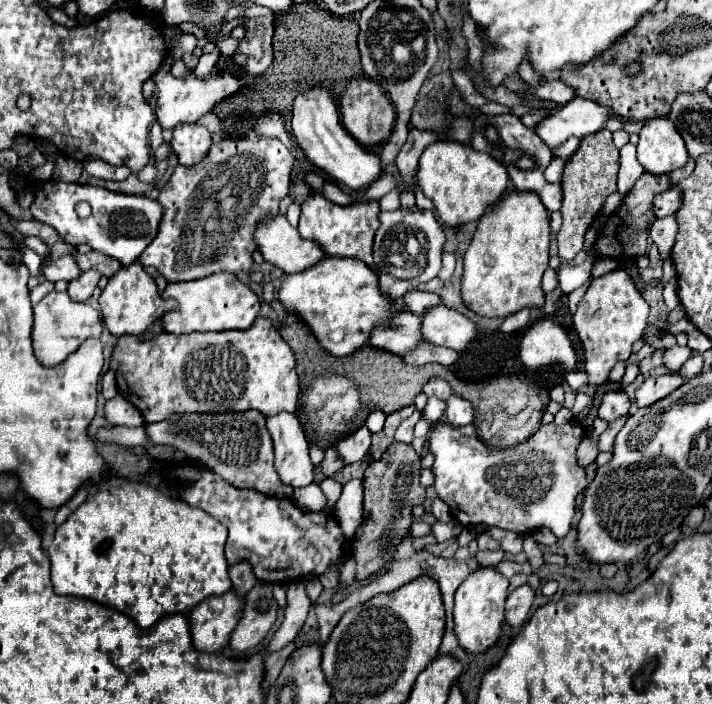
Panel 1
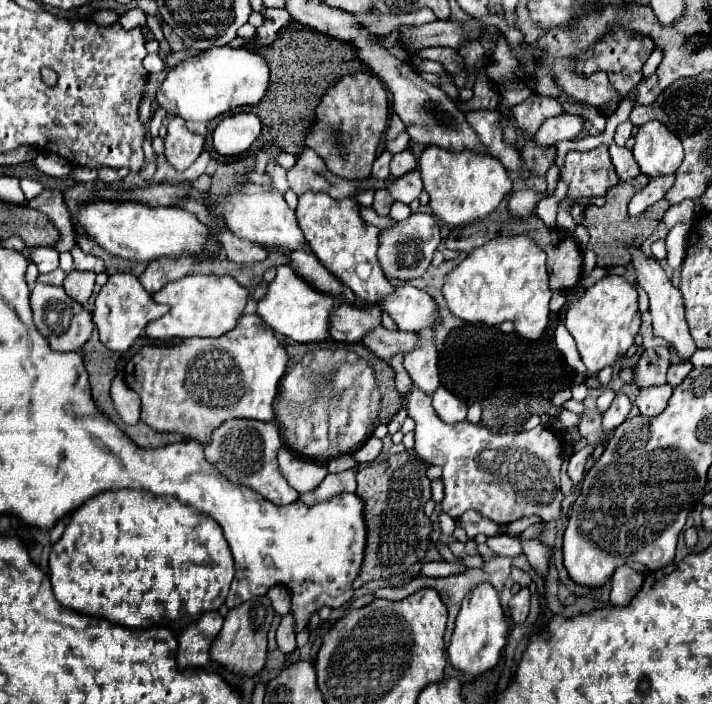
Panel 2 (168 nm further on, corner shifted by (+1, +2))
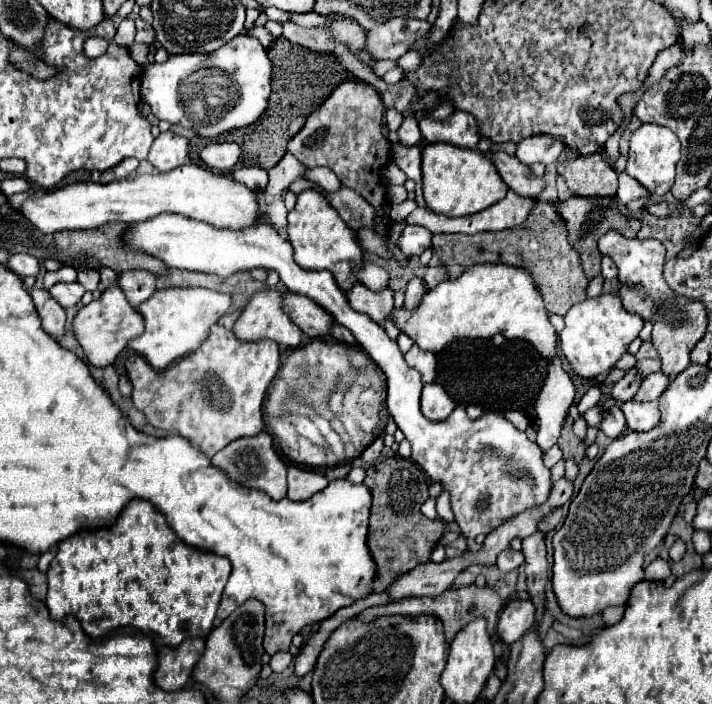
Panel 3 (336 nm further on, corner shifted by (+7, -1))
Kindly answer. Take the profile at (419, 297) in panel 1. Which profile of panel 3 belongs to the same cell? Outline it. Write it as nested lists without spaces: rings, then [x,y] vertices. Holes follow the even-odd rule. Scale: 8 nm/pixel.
[[[303,190],[297,196],[297,206],[289,212],[287,216],[289,222],[289,242],[293,246],[295,252],[295,262],[307,270],[329,270],[337,284],[341,286],[343,292],[349,292],[355,284],[357,284],[357,268],[363,264],[363,250],[361,250],[361,242],[357,242],[357,234],[353,228],[349,228],[337,214],[337,210],[327,202],[327,198],[323,198],[321,194],[317,194],[315,190]]]

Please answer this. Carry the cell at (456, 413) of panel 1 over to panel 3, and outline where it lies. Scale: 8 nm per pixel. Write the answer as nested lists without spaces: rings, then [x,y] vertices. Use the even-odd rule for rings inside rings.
[[[425,384],[423,394],[421,394],[421,412],[429,420],[445,420],[451,412],[455,410],[453,400],[441,390],[441,386]]]

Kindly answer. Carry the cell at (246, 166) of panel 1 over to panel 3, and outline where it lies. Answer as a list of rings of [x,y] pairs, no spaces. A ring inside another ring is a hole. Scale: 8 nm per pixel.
[[[129,270],[119,276],[119,284],[123,286],[127,300],[135,308],[157,290],[155,282],[157,282],[157,276],[151,272],[145,272],[145,270]]]

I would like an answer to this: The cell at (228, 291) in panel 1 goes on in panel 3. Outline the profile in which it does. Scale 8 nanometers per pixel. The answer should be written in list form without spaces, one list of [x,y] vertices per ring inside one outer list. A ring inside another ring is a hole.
[[[199,286],[161,288],[141,306],[137,306],[137,310],[145,318],[145,332],[133,338],[129,342],[129,348],[145,356],[147,362],[151,362],[155,368],[163,370],[177,358],[197,350],[201,342],[205,342],[205,338],[209,336],[211,326],[217,324],[217,320],[229,310],[229,306],[231,306],[231,296],[217,290]]]

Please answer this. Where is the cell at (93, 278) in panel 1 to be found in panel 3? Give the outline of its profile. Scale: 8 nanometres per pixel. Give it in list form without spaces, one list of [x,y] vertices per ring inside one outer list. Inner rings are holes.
[[[69,282],[69,284],[55,284],[49,294],[63,306],[63,308],[69,308],[69,306],[75,306],[81,296],[85,294],[85,288],[79,284],[79,282]]]

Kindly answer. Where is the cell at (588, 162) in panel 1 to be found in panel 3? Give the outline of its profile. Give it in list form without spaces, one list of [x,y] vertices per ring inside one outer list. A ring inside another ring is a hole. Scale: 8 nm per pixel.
[[[589,154],[589,156],[573,156],[557,166],[559,176],[565,178],[569,190],[575,196],[615,196],[617,192],[617,174],[605,166],[605,160],[599,154]]]

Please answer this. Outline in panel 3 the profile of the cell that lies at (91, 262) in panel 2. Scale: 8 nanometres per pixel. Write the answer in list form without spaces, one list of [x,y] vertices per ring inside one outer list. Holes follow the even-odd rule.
[[[77,268],[77,282],[83,284],[85,290],[95,292],[97,284],[99,284],[99,272],[95,268]]]

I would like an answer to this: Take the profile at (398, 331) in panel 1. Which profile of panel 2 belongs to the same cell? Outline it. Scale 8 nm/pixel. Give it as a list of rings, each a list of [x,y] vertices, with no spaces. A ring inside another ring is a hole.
[[[341,303],[329,315],[329,333],[335,341],[357,343],[369,329],[381,325],[379,307]]]

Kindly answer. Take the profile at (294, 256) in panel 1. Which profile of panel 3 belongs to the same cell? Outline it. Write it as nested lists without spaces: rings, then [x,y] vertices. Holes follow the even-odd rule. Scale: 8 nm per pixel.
[[[191,162],[165,174],[143,174],[135,178],[117,180],[111,184],[99,184],[99,182],[67,184],[53,192],[37,194],[35,198],[25,200],[21,212],[43,234],[59,232],[65,228],[71,230],[97,228],[109,222],[133,224],[165,212],[201,220],[217,228],[245,230],[249,226],[255,226],[259,218],[265,216],[257,198],[259,196],[253,190],[249,190],[245,184],[235,182],[225,174],[215,174],[211,170],[205,170],[203,166]]]

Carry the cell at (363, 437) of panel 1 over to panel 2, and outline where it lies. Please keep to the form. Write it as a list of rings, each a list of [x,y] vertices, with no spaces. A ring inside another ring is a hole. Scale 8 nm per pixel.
[[[375,435],[373,437],[369,437],[367,439],[367,443],[361,447],[361,449],[357,449],[355,453],[353,453],[353,457],[355,457],[355,461],[357,463],[371,463],[371,461],[375,461],[377,459],[377,455],[381,453],[381,439],[377,439]]]

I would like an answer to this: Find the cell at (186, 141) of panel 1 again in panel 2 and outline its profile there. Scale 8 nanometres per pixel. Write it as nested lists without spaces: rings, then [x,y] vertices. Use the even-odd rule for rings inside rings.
[[[173,117],[167,125],[167,137],[165,137],[165,159],[169,165],[173,165],[177,171],[185,171],[203,151],[205,139],[197,133],[191,133],[185,127],[185,121],[179,117]]]

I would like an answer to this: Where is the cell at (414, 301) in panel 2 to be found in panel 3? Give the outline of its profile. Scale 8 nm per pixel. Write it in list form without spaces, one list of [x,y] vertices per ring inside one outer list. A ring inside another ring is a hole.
[[[357,284],[357,286],[353,286],[351,292],[347,292],[347,298],[351,300],[349,304],[357,312],[367,314],[377,324],[383,324],[385,318],[389,318],[391,310],[393,310],[393,290],[391,288],[383,288],[379,292],[373,292],[367,286]]]

